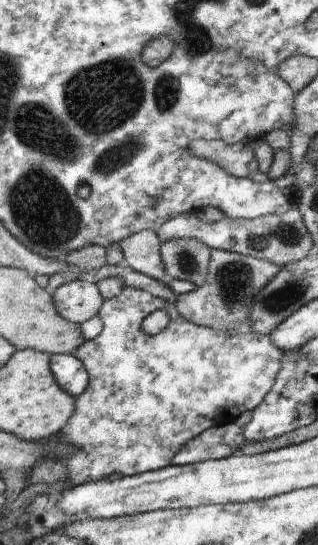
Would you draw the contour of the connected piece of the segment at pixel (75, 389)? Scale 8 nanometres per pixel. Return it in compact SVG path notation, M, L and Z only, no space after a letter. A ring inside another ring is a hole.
M51 355L49 363L60 388L74 398L85 391L89 374L81 360L74 355Z

